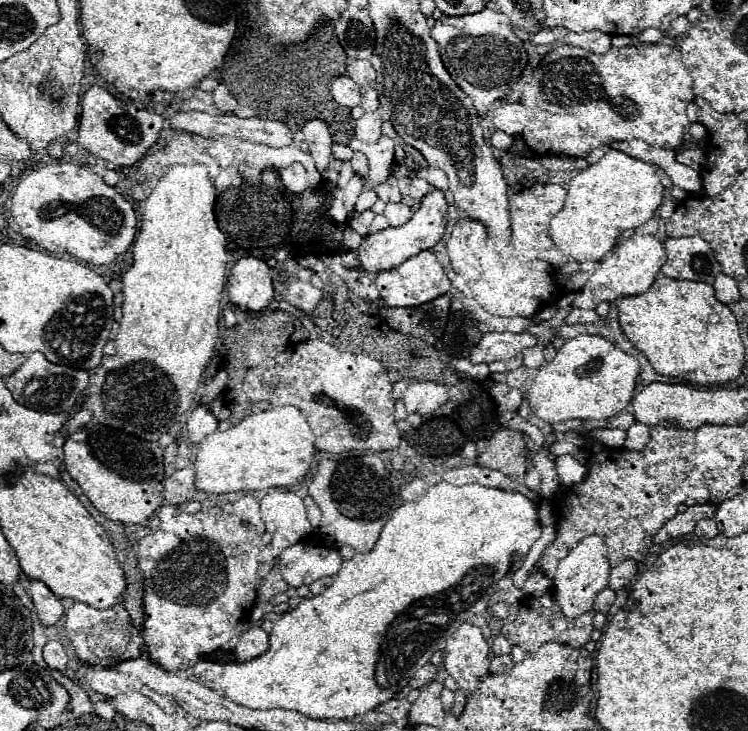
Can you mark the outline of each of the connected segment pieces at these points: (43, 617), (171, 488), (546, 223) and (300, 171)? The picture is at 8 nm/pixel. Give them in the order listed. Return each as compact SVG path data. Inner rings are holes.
M32 581L30 597L34 601L34 609L36 609L42 625L50 627L60 621L60 607L64 607L62 599L56 597L42 581Z
M190 467L182 469L182 471L174 471L170 477L166 477L164 481L164 499L178 507L186 501L192 501L196 495L196 487L194 487L194 471Z
M536 183L532 185L530 189L524 189L524 191L518 191L514 195L510 195L506 199L506 213L510 217L510 233L511 230L511 219L512 219L512 229L514 229L514 235L512 235L512 247L514 251L522 257L522 261L534 261L534 259L544 259L548 261L550 265L564 265L564 269L560 269L560 275L562 277L570 277L574 273L580 271L580 263L578 261L568 261L568 257L564 257L558 247L554 245L554 241L550 239L548 235L548 227L550 227L550 219L562 209L566 201L566 189L562 185L552 185L552 183Z
M292 163L290 167L286 167L280 173L280 179L286 185L286 189L290 189L292 193L302 193L302 191L306 191L310 187L306 171L304 171L304 167L300 163Z

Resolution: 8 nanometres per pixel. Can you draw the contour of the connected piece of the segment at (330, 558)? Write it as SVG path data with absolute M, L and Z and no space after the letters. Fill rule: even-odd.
M300 541L284 549L282 555L270 563L270 567L274 565L282 571L282 577L290 587L300 587L312 585L328 575L338 575L342 559L334 543L314 547Z

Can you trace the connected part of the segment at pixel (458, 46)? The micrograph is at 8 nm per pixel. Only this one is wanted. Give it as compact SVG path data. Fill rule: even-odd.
M482 9L472 15L448 17L444 15L432 27L432 37L440 45L444 65L460 89L472 99L472 105L480 117L492 109L492 103L506 99L512 87L522 77L530 57L524 49L524 41L516 35L510 19L492 9Z

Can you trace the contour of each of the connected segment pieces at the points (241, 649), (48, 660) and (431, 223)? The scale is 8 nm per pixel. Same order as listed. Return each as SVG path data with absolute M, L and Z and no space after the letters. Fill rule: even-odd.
M252 625L248 631L244 631L244 635L234 648L236 660L250 661L254 657L260 657L268 651L268 645L268 633L260 625Z
M48 641L44 645L44 663L52 669L58 669L58 671L64 671L66 669L66 663L68 663L68 657L66 657L66 651L62 647L60 641Z
M430 189L422 197L420 207L412 213L408 223L404 223L400 227L388 227L388 229L370 233L362 241L362 245L358 247L358 261L366 271L374 271L374 273L398 267L400 263L414 257L416 253L420 253L424 249L430 249L440 237L446 235L446 229L448 229L448 205L446 205L444 195L440 191Z

